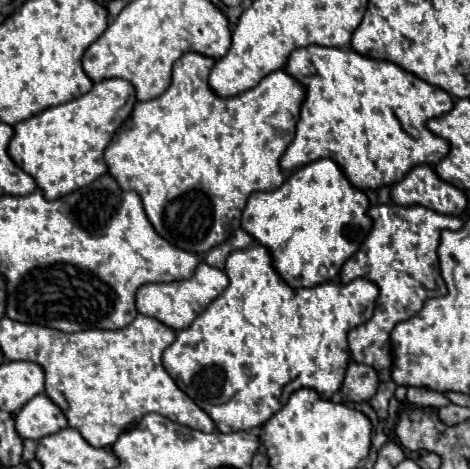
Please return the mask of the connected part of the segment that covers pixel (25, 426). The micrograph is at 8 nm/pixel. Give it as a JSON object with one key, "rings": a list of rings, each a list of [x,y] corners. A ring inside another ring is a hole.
{"rings":[[[38,394],[16,414],[16,432],[22,438],[40,440],[68,426],[64,412],[46,396]]]}

